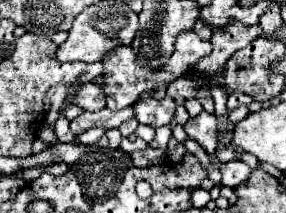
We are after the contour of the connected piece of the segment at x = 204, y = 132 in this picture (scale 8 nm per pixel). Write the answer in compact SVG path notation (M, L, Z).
M202 112L194 118L190 118L190 122L186 122L182 126L186 130L186 134L190 138L194 138L200 146L204 146L208 150L208 154L212 158L216 158L216 116L214 114L208 114L208 112Z

